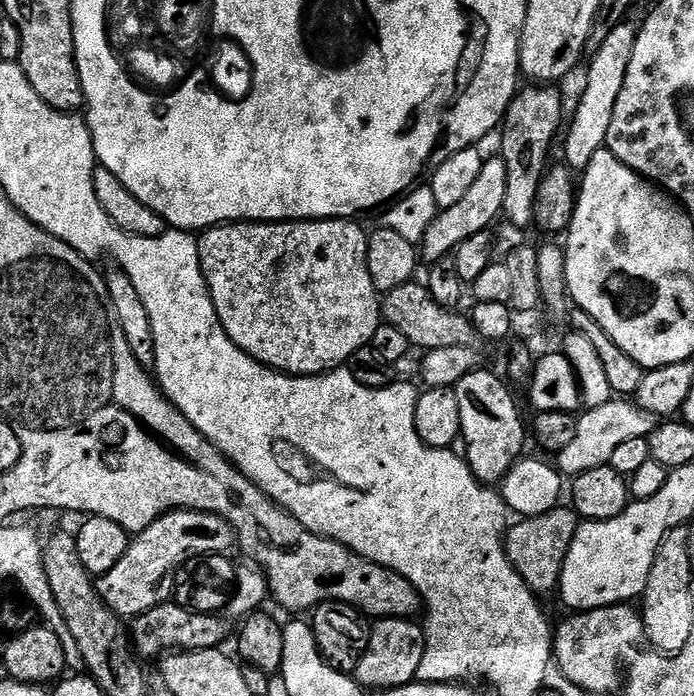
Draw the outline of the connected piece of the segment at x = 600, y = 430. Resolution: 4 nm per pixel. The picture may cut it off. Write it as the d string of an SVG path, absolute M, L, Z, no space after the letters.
M614 398L606 402L606 406L589 408L579 413L575 439L555 457L555 467L564 474L579 474L611 465L619 448L627 449L634 438L649 437L657 427L658 417L654 413L638 407L631 399Z

